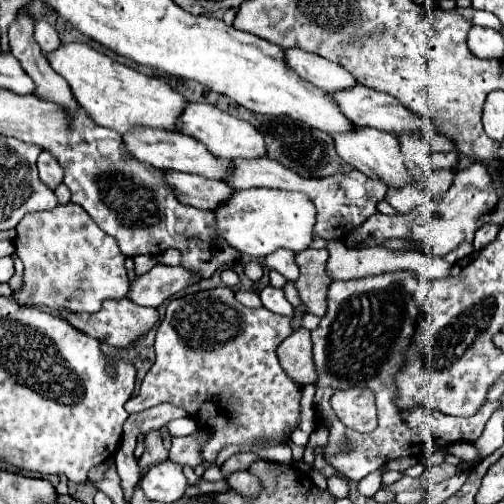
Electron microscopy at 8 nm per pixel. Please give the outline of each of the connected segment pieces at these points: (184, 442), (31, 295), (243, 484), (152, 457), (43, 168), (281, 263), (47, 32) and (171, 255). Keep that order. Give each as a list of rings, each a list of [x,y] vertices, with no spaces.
[[[199,433],[199,435],[189,435],[189,437],[173,437],[173,447],[169,451],[169,459],[173,463],[179,463],[179,465],[189,465],[189,467],[195,467],[199,465],[203,459],[199,457],[199,445],[205,441],[205,433]]]
[[[71,201],[65,203],[65,205],[57,205],[57,207],[51,209],[51,211],[27,213],[27,215],[21,219],[21,223],[17,225],[15,253],[17,253],[17,257],[23,261],[25,269],[23,269],[23,287],[13,293],[13,299],[15,299],[19,305],[23,305],[23,307],[47,307],[49,311],[55,311],[55,313],[57,313],[57,311],[63,311],[63,309],[67,309],[67,311],[71,311],[71,313],[95,313],[95,311],[101,309],[101,303],[103,303],[105,299],[123,299],[123,297],[127,295],[127,291],[129,291],[129,279],[127,279],[127,269],[125,269],[125,257],[119,253],[119,247],[117,247],[115,239],[109,237],[105,231],[101,231],[101,229],[93,223],[93,219],[89,217],[89,213],[85,213],[83,207],[79,207],[79,205],[71,203]]]
[[[239,469],[239,471],[233,471],[227,479],[231,489],[235,489],[239,495],[243,497],[257,497],[261,493],[261,481],[257,475],[253,475],[249,469]]]
[[[147,433],[145,435],[145,451],[143,455],[137,459],[137,465],[141,469],[141,477],[143,473],[149,469],[149,465],[153,463],[161,463],[167,459],[167,449],[163,447],[163,439],[161,439],[161,433]]]
[[[43,151],[37,159],[37,169],[39,169],[39,177],[41,181],[49,187],[49,189],[57,189],[57,185],[61,185],[63,181],[63,169],[61,165],[55,161],[55,157],[51,157],[47,151]]]
[[[277,249],[275,253],[271,253],[271,255],[265,257],[265,265],[269,269],[279,271],[285,279],[295,281],[299,277],[299,265],[295,263],[295,255],[297,253],[291,251],[291,249]]]
[[[35,19],[33,25],[35,25],[35,33],[33,33],[33,35],[35,35],[35,41],[41,45],[41,51],[43,51],[43,53],[51,51],[55,45],[61,43],[57,31],[55,31],[53,25],[49,25],[47,21],[43,21],[43,19]]]
[[[167,249],[163,255],[159,255],[159,263],[163,263],[163,265],[181,265],[181,257],[183,257],[183,253],[181,251],[177,251],[177,249]]]

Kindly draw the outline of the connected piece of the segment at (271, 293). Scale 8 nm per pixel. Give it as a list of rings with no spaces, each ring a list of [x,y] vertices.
[[[267,285],[267,287],[261,291],[261,301],[263,301],[263,307],[267,307],[269,311],[293,317],[293,305],[285,299],[283,289],[277,289],[277,287],[273,287],[273,285]]]

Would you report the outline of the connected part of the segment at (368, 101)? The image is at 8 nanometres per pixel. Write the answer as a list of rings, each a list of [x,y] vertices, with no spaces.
[[[353,85],[349,89],[339,89],[339,91],[333,91],[329,93],[329,97],[333,99],[333,103],[341,109],[341,113],[353,123],[353,125],[365,125],[365,127],[375,127],[379,131],[385,131],[385,133],[407,133],[407,131],[423,131],[427,135],[431,133],[437,133],[437,129],[425,121],[425,119],[419,119],[417,115],[413,115],[411,111],[407,111],[395,97],[387,95],[387,93],[381,93],[377,89],[371,89],[371,87],[363,87],[363,85]]]

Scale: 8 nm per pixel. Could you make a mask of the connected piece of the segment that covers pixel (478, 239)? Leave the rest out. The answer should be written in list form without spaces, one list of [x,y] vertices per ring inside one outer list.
[[[487,223],[487,225],[481,225],[481,229],[475,231],[475,239],[473,239],[473,247],[475,249],[483,249],[485,245],[489,245],[497,233],[499,233],[501,225],[495,225],[495,223]]]

